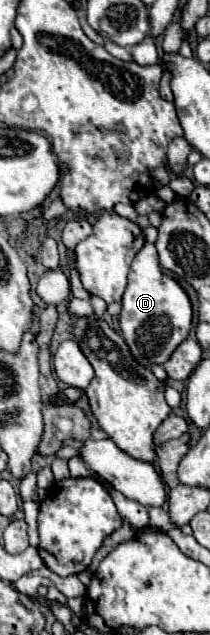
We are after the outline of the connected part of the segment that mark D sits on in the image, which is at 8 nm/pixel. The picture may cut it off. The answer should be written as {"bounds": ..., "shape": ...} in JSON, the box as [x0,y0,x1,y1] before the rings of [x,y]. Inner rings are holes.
{"bounds":[121,243,193,365],"shape":[[[145,243],[145,247],[137,253],[129,269],[129,283],[123,295],[121,309],[121,333],[133,353],[133,357],[145,365],[163,365],[175,347],[185,341],[193,327],[193,305],[185,289],[169,277],[157,263],[157,249],[153,243]]]}

